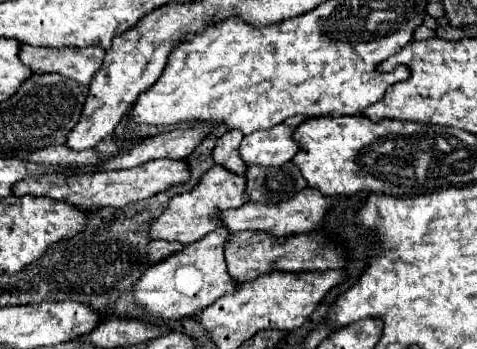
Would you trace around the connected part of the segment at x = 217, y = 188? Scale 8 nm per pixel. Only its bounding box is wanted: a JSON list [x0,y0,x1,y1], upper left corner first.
[151,166,245,244]

